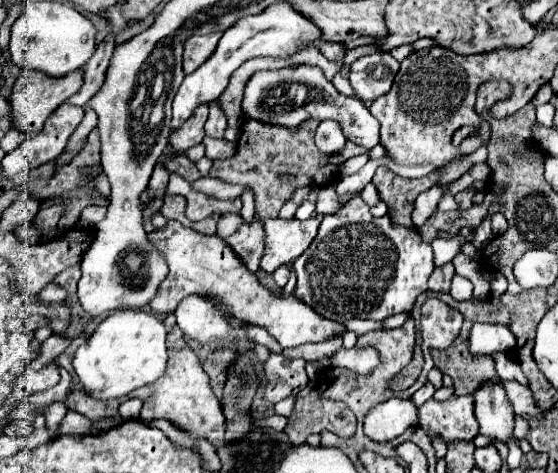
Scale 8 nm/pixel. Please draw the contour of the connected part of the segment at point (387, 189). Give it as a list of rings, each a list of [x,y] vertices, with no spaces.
[[[379,167],[373,175],[373,183],[377,191],[381,193],[381,199],[387,203],[387,207],[393,211],[391,219],[399,225],[413,227],[411,223],[411,211],[417,195],[429,187],[433,187],[437,181],[425,181],[421,179],[405,179],[395,175],[387,167]]]

